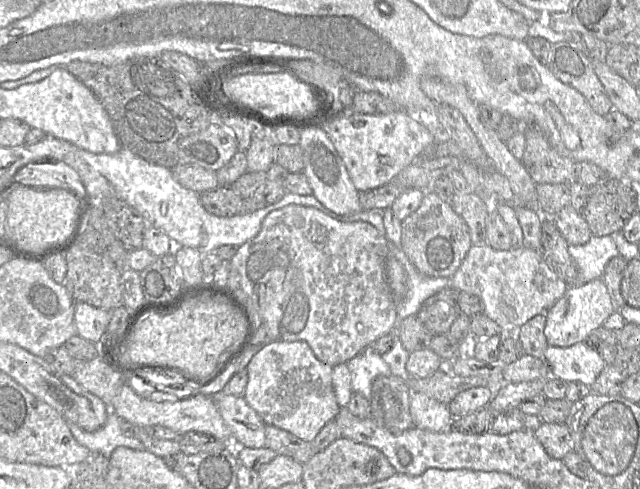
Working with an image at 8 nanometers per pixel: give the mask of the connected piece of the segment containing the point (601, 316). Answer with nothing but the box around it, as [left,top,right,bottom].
[544,278,615,347]

